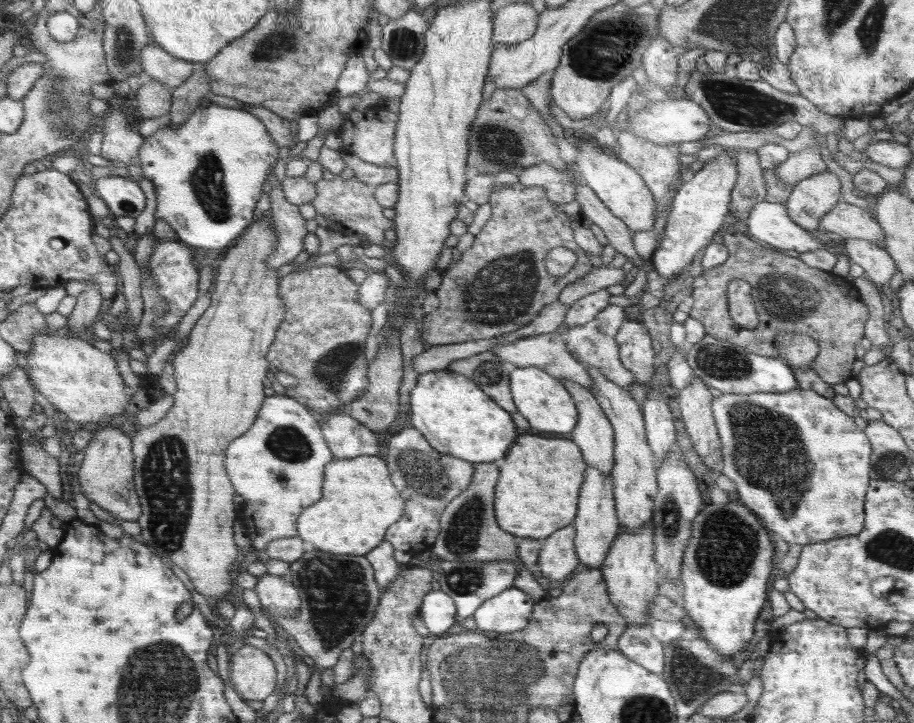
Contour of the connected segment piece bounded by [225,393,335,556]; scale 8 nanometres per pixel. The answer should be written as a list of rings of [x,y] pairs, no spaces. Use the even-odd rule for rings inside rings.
[[[286,394],[266,396],[250,432],[234,440],[225,456],[229,478],[247,506],[240,519],[260,556],[272,540],[297,535],[302,510],[321,501],[326,466],[334,459],[321,426],[308,407]]]

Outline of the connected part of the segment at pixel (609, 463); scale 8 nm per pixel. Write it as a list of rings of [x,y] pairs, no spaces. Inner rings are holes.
[[[560,380],[575,399],[580,420],[572,438],[584,455],[585,463],[610,475],[614,460],[614,431],[605,411],[590,390],[573,380]]]

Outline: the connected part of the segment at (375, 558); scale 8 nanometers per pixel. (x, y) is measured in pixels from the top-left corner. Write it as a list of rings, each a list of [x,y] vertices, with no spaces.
[[[384,540],[372,552],[365,554],[373,568],[375,581],[381,592],[397,580],[403,571],[401,564],[394,559],[394,550],[393,545]]]

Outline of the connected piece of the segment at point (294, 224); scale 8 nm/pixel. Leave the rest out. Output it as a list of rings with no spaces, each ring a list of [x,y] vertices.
[[[269,173],[267,182],[272,183],[272,191],[269,193],[272,218],[277,226],[278,239],[281,240],[277,253],[270,257],[268,265],[279,268],[291,263],[305,250],[304,238],[309,232],[306,228],[306,220],[300,214],[298,206],[283,196],[283,187],[274,177],[274,173]]]

